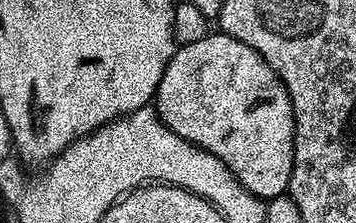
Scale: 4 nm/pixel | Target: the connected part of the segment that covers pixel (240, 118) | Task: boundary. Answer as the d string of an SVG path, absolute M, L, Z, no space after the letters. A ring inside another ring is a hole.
M212 32L205 36L205 40L196 40L193 44L179 46L165 68L165 76L161 76L161 84L155 93L153 106L154 109L159 111L159 119L169 129L177 132L177 136L181 136L190 142L195 142L201 148L205 148L217 155L231 169L233 176L237 176L237 180L241 180L241 184L245 188L249 188L249 192L253 192L264 200L270 200L288 193L291 184L291 173L293 172L293 148L295 147L295 113L293 112L293 104L283 79L275 75L269 63L249 44L245 44L241 40L237 40L233 36L222 32Z

